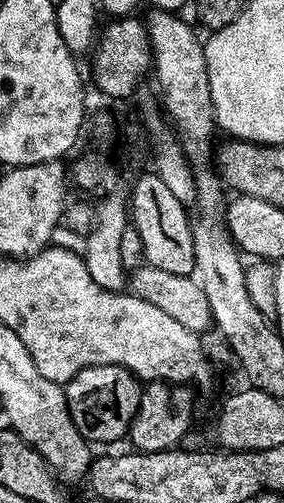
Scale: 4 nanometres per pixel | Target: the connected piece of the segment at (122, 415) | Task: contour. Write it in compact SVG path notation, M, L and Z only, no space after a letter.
M97 365L81 369L81 373L77 373L65 385L65 390L69 413L79 432L92 445L115 443L122 435L124 438L130 432L131 422L143 396L140 380L126 367L117 365Z

